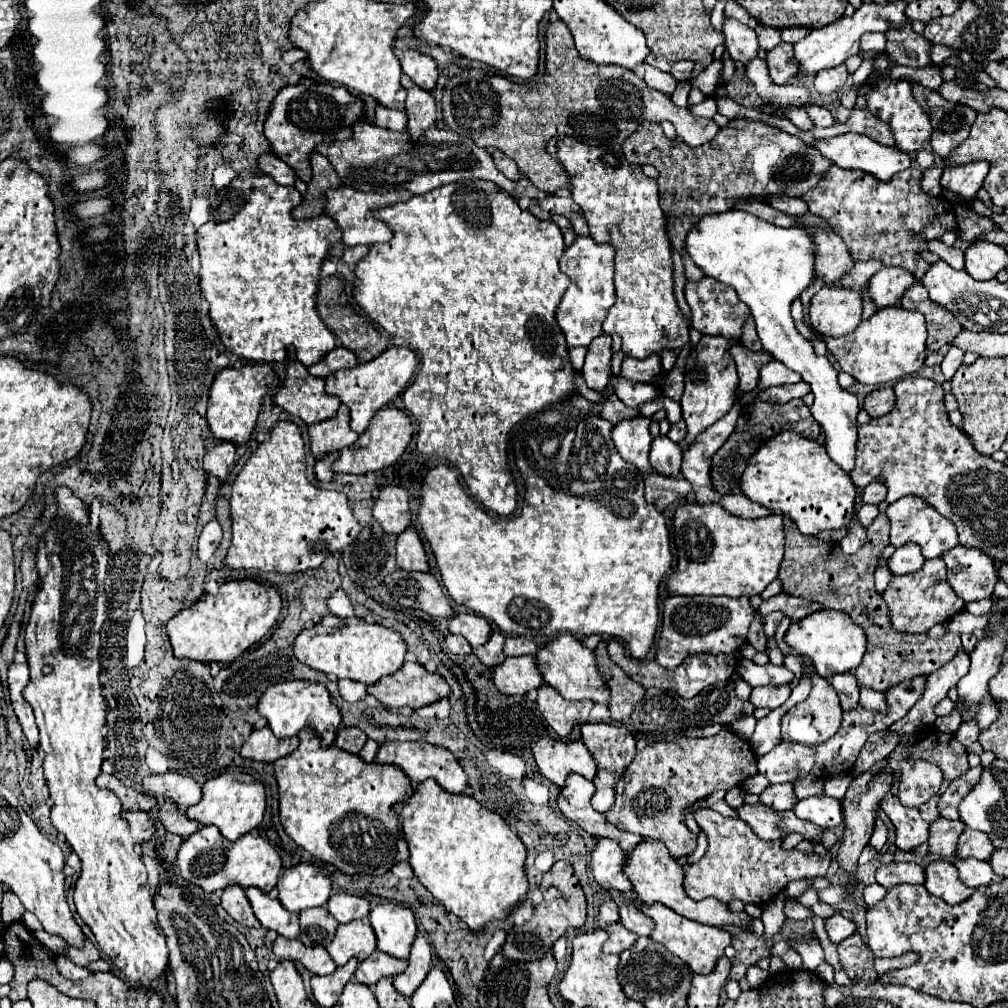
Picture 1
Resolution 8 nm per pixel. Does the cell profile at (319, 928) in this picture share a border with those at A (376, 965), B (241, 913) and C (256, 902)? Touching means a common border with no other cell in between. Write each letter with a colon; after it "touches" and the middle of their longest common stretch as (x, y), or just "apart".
A: apart
B: apart
C: touches (299, 926)

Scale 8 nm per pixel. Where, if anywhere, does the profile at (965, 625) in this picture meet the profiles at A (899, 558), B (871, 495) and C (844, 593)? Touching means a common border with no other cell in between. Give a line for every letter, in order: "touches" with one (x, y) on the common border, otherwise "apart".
A: apart
B: apart
C: touches (959, 632)

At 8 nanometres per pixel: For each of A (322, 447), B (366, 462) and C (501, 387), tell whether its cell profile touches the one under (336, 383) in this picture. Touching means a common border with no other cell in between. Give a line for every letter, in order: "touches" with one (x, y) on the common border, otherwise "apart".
A: touches (349, 419)
B: touches (372, 418)
C: touches (417, 365)

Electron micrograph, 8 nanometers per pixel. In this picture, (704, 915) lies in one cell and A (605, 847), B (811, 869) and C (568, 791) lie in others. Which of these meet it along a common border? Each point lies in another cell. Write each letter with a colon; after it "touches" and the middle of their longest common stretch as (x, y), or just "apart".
A: touches (626, 875)
B: touches (699, 899)
C: touches (634, 846)

